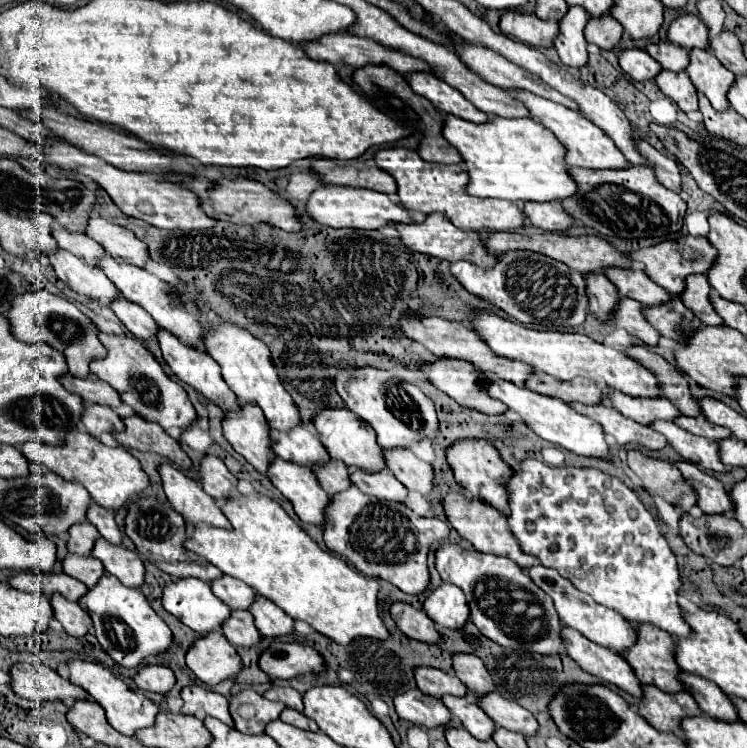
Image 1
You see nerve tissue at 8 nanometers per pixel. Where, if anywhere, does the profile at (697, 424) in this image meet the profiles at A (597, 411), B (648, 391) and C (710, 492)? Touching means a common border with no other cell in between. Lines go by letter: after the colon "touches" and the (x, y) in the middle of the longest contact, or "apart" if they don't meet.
A: apart
B: apart
C: apart

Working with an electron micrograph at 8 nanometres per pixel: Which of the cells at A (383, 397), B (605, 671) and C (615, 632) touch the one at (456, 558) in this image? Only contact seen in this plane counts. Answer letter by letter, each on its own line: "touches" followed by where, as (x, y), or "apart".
A: apart
B: touches (561, 639)
C: touches (544, 593)

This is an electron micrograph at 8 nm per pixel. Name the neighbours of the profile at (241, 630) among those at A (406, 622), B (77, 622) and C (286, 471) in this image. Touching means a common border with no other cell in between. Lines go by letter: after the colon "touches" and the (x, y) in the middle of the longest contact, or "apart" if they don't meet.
A: apart
B: apart
C: apart

